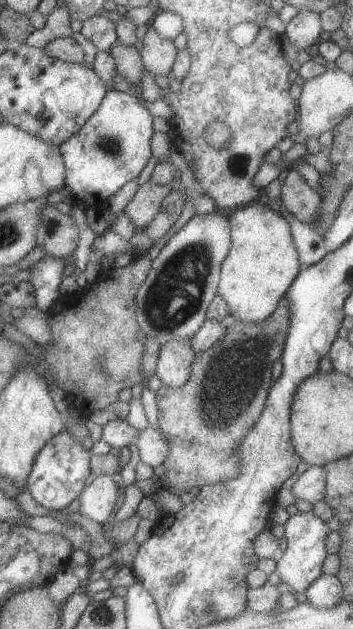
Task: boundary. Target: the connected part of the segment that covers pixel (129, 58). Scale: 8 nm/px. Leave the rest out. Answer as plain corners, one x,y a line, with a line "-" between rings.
118,40
107,51
109,56
113,58
116,73
121,75
130,87
134,84
141,84
141,71
144,68
138,51
138,45
127,46
121,44

